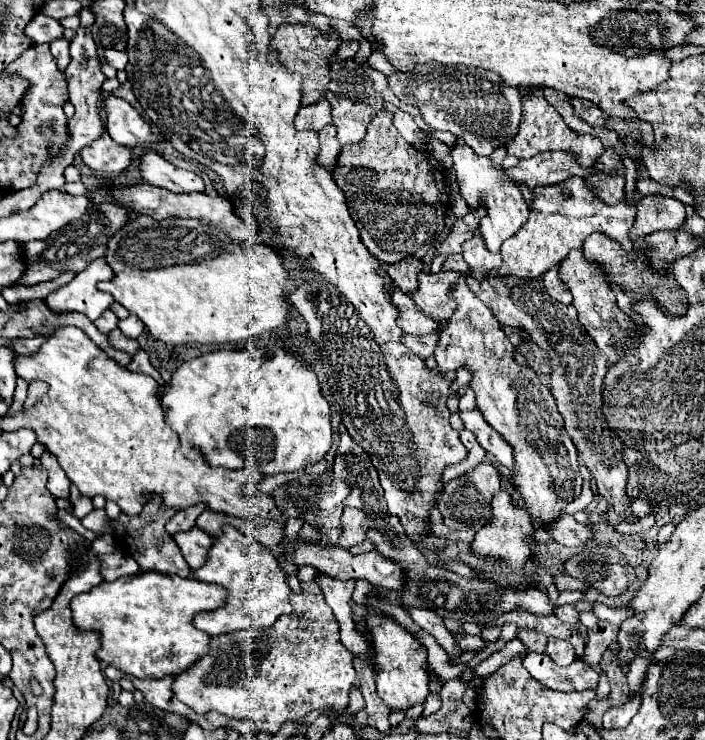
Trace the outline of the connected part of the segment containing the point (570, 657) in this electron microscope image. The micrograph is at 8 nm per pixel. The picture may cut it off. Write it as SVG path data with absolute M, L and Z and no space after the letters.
M549 638L547 648L545 648L545 654L551 656L558 665L563 666L572 664L576 659L573 646L567 640L559 640L559 638Z

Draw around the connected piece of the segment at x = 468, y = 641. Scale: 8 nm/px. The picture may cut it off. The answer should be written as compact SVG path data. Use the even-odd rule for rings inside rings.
M463 632L463 634L453 634L453 638L455 638L455 642L457 642L457 646L459 646L459 650L463 650L463 652L479 652L479 650L483 650L483 646L485 646L485 642L479 638L479 636L471 636L471 634L467 634L467 632Z

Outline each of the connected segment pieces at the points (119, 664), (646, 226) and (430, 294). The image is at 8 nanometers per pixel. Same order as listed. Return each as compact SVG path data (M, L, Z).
M141 572L133 578L101 582L91 592L75 596L71 614L79 632L95 630L101 634L97 660L135 678L163 678L177 676L207 652L211 636L193 626L193 616L203 610L217 610L225 600L227 590L223 586L161 572Z
M651 194L637 202L637 220L629 232L631 240L645 238L657 230L677 230L683 226L687 216L685 204L675 198Z
M425 272L419 276L419 286L411 298L433 320L449 322L457 310L457 302L451 298L451 290L457 286L457 278L461 278L459 272L451 272L451 278L445 272Z

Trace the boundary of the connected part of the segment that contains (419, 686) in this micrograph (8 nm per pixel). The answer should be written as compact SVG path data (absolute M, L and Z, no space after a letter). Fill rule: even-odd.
M369 614L367 616L369 632L373 636L373 664L377 674L377 692L379 698L391 708L391 712L397 710L409 710L415 704L423 704L429 696L429 674L427 674L427 650L425 646L413 638L401 624L395 620L381 616L381 614Z

